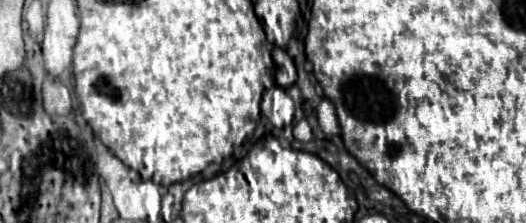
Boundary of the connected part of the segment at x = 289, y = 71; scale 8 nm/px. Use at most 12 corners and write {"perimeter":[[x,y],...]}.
{"perimeter":[[274,47],[276,83],[284,89],[294,85],[296,67],[284,49]]}

